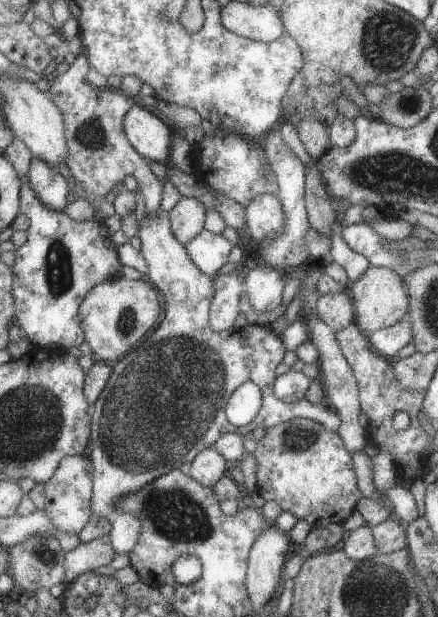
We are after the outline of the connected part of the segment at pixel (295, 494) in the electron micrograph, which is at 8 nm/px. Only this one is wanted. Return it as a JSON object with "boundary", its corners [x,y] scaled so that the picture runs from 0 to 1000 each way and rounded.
{"boundary":[[[667,677],[605,694],[605,702],[573,734],[584,747],[584,796],[605,810],[628,812],[644,828],[662,830],[708,854],[740,854],[749,848],[781,849],[826,806],[817,793],[797,731],[769,702],[751,700],[733,686],[703,677]]]}

